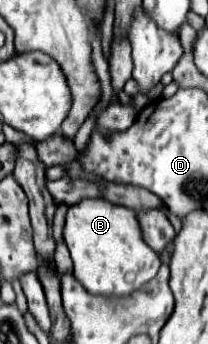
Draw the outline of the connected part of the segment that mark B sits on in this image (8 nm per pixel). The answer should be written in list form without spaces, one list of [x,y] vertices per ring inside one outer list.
[[[85,198],[69,206],[63,238],[69,246],[77,280],[91,292],[103,296],[127,296],[155,278],[161,260],[143,242],[137,214],[103,198]]]

